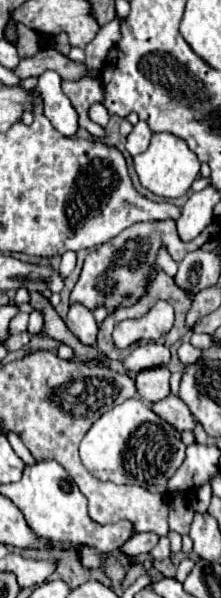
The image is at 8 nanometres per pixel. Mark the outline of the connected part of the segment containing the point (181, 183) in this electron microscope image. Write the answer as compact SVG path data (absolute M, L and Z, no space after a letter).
M154 134L148 150L142 152L140 156L134 156L134 168L140 178L140 184L146 190L154 192L160 198L182 198L190 190L192 182L198 178L200 162L198 162L196 154L188 148L188 144L184 140L180 140L178 136Z

